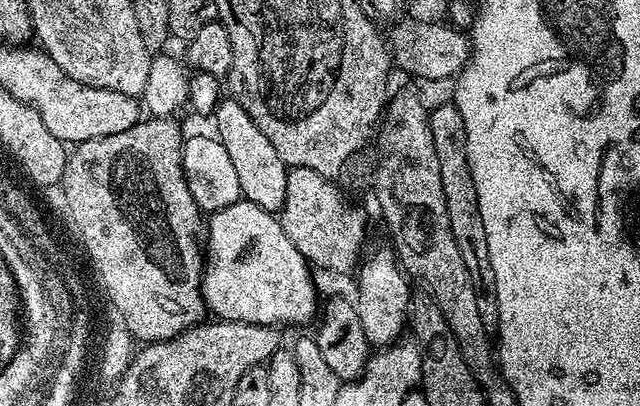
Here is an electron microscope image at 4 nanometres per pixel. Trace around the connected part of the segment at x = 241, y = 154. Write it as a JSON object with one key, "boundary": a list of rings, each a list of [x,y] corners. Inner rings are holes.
{"boundary":[[[234,99],[220,100],[219,106],[215,108],[213,122],[214,132],[219,142],[229,151],[229,160],[237,171],[237,183],[241,183],[241,197],[244,201],[257,203],[265,211],[278,214],[285,203],[285,189],[287,187],[287,170],[289,166],[277,155],[273,143],[261,132],[261,127],[249,119],[249,111],[241,107]]]}

